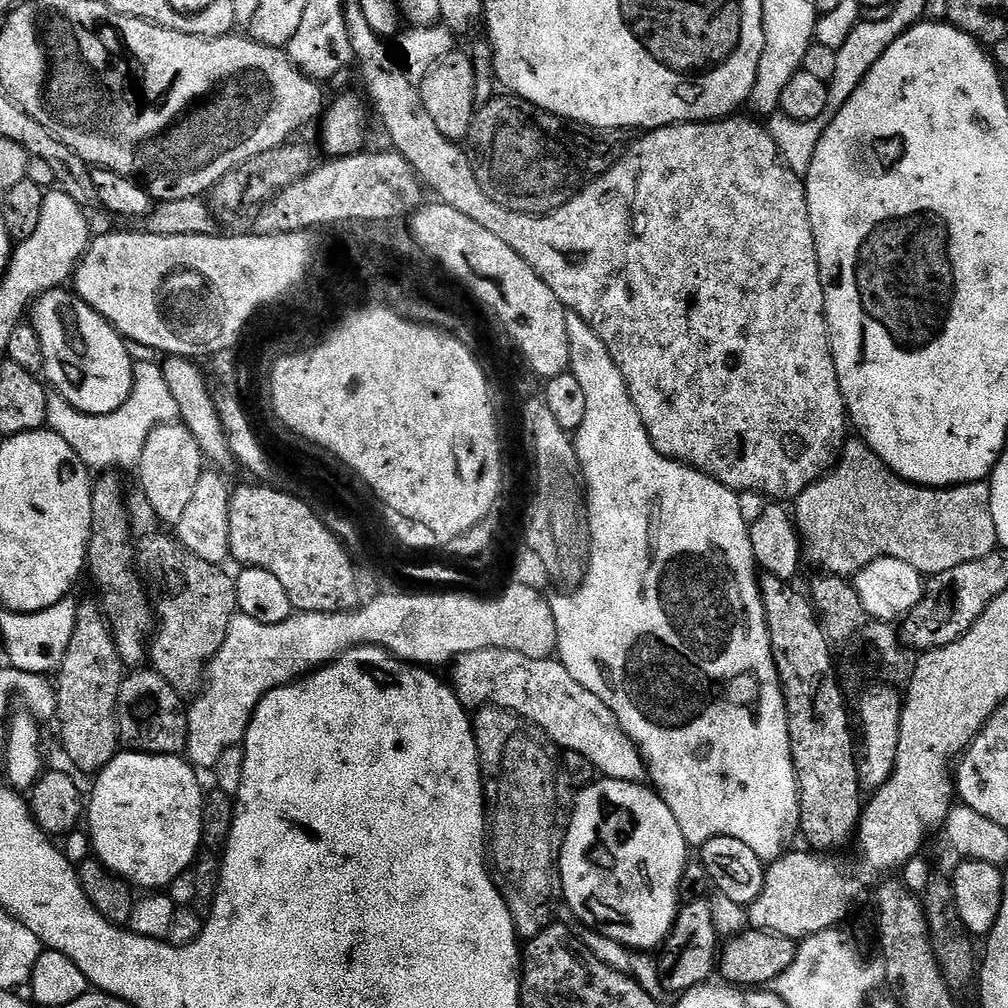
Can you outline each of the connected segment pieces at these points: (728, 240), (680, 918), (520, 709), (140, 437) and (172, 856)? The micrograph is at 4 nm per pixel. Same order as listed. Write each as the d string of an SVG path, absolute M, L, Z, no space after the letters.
M352 2L345 7L344 17L350 34L350 46L355 67L360 67L360 76L364 79L364 88L368 91L367 99L374 105L374 116L380 119L384 132L388 135L391 147L420 177L429 189L436 191L435 199L441 204L454 206L454 210L474 218L478 226L490 230L497 238L502 238L510 250L514 250L531 266L538 278L554 290L554 294L564 303L568 312L577 312L592 329L606 342L610 358L622 370L622 378L628 387L628 399L634 402L636 414L642 418L644 431L650 434L652 447L663 456L679 460L706 475L712 476L722 486L731 488L737 494L744 492L761 492L776 502L792 502L814 481L835 465L839 455L844 451L844 442L850 432L850 417L844 407L842 390L832 357L832 343L828 341L828 319L824 313L824 287L818 266L818 254L814 246L814 234L810 226L808 213L808 195L804 189L804 180L794 174L780 157L778 146L763 123L752 120L725 118L710 120L698 124L671 124L665 128L654 128L643 133L636 145L629 147L613 168L606 174L596 177L591 184L580 190L578 195L557 212L547 216L527 216L521 212L506 210L498 206L494 198L486 198L486 190L478 186L476 175L468 153L457 141L446 138L430 118L426 106L422 106L419 87L407 71L396 69L392 56L388 53L385 41L366 22L359 3Z
M707 899L690 900L676 914L670 934L658 952L661 981L668 994L683 994L694 986L707 984L718 968L722 937L714 928L714 910Z
M474 650L470 654L462 654L451 665L452 680L450 687L456 693L464 707L469 710L479 710L485 706L495 705L497 708L505 708L511 712L516 712L519 716L526 717L533 726L543 735L549 736L557 748L564 752L583 754L589 762L594 762L597 773L601 777L610 780L621 780L622 782L641 783L646 776L646 765L644 755L632 739L622 730L618 718L614 718L614 710L602 702L602 698L597 698L586 690L579 682L574 682L570 678L570 670L560 663L559 659L549 658L539 660L530 658L526 654L518 654L514 650Z
M137 361L133 365L131 398L113 414L87 415L72 404L52 402L47 408L47 420L47 429L64 438L91 471L102 472L118 465L134 470L139 467L149 435L159 425L177 423L180 410L166 383L163 367L159 363Z
M121 750L107 764L104 769L95 777L96 785L92 788L92 796L86 800L86 828L88 824L88 832L92 835L92 848L95 859L101 864L105 864L115 876L122 880L127 880L133 889L139 890L164 890L169 884L174 882L174 878L178 878L183 872L189 871L192 865L196 863L197 856L202 851L202 810L204 809L205 789L200 789L200 780L197 769L188 763L187 759L181 758L179 755L163 756L154 753Z

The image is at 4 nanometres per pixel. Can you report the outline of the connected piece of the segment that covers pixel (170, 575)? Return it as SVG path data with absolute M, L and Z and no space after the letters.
M139 490L133 491L126 500L128 509L128 522L130 532L133 537L136 536L140 541L135 541L134 548L138 553L138 564L145 573L160 576L164 579L164 593L154 604L155 624L154 631L150 637L150 664L154 671L170 684L170 686L184 698L192 698L201 691L202 685L206 679L209 664L222 650L222 642L226 642L226 630L230 630L230 622L235 618L238 611L236 603L236 581L230 575L227 576L225 570L219 564L211 564L198 554L188 551L179 539L167 536L164 532L159 532L154 514L154 506L146 498L146 494Z

